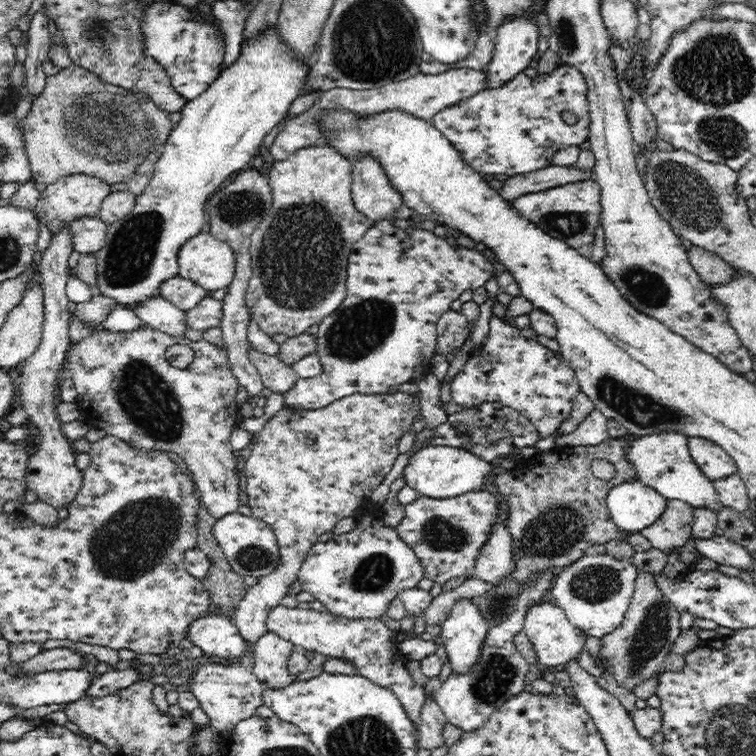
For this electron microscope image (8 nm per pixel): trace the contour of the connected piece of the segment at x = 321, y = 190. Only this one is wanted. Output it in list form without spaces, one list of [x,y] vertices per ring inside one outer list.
[[[322,146],[297,150],[272,166],[267,179],[272,192],[271,212],[249,236],[252,274],[245,298],[253,319],[270,337],[286,334],[292,338],[314,330],[326,316],[338,310],[347,296],[346,268],[352,245],[374,224],[354,207],[352,176],[353,164],[340,152]]]

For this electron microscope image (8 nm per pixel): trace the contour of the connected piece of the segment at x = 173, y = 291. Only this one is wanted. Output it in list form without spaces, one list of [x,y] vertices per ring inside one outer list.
[[[172,276],[169,280],[164,281],[160,286],[159,294],[161,298],[169,300],[183,311],[194,308],[200,300],[207,296],[207,292],[198,284],[180,276]]]

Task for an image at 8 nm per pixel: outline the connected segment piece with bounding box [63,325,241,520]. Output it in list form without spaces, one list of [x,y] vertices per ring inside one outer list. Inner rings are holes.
[[[148,325],[141,326],[130,332],[110,332],[106,329],[96,329],[90,336],[83,338],[80,342],[74,343],[71,346],[63,368],[68,370],[68,374],[70,374],[70,378],[73,380],[74,388],[76,388],[76,392],[78,392],[75,402],[81,412],[81,417],[88,420],[92,427],[106,431],[107,435],[116,436],[120,440],[125,440],[129,445],[133,445],[134,448],[158,450],[164,451],[165,453],[176,452],[187,464],[201,500],[212,518],[218,520],[221,519],[222,516],[229,515],[238,510],[238,506],[240,506],[240,484],[238,483],[238,471],[235,470],[236,457],[232,455],[233,448],[229,438],[241,419],[239,408],[236,405],[236,394],[238,394],[240,383],[230,368],[227,349],[224,346],[220,347],[205,339],[194,342],[185,336],[170,336]],[[173,344],[183,344],[189,346],[194,351],[195,357],[190,366],[187,366],[185,369],[174,368],[174,366],[166,360],[165,352],[168,350],[168,347]]]

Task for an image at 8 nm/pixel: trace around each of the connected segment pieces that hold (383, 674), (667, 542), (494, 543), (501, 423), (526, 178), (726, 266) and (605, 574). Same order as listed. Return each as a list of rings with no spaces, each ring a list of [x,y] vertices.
[[[275,606],[267,616],[268,631],[278,634],[283,640],[290,641],[303,651],[314,651],[331,657],[346,660],[356,669],[356,674],[394,692],[400,700],[410,722],[418,726],[421,719],[422,706],[427,698],[423,687],[418,685],[408,673],[408,658],[402,655],[401,644],[398,643],[398,632],[385,626],[380,617],[365,619],[347,619],[332,615],[330,612],[318,612],[310,609]]]
[[[667,499],[662,516],[649,527],[639,531],[655,549],[680,551],[687,548],[694,522],[694,509],[686,501]]]
[[[499,517],[498,520],[494,522],[494,526],[490,528],[490,536],[487,537],[486,542],[480,549],[475,562],[475,572],[473,576],[476,576],[480,580],[485,580],[490,584],[498,584],[500,580],[504,580],[504,578],[514,570],[512,535],[508,532],[506,525],[504,525],[502,521],[502,518]]]
[[[484,402],[474,409],[450,414],[447,419],[432,432],[430,445],[463,448],[493,463],[499,457],[518,452],[524,446],[535,446],[540,439],[538,429],[523,414],[500,402]]]
[[[549,165],[532,173],[508,177],[505,182],[497,186],[502,197],[513,201],[522,195],[543,192],[548,188],[557,188],[559,185],[574,184],[592,178],[594,178],[593,171],[586,173],[580,169],[574,169],[574,166]]]
[[[692,245],[688,248],[687,255],[694,270],[708,286],[724,285],[734,280],[735,268],[715,252]]]
[[[589,552],[558,571],[552,580],[549,599],[565,612],[572,625],[587,636],[602,638],[622,626],[638,572],[631,560]]]

